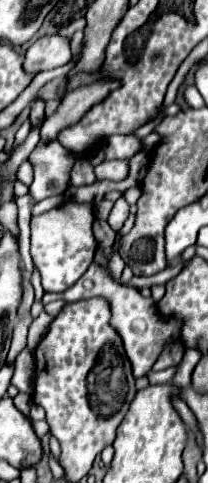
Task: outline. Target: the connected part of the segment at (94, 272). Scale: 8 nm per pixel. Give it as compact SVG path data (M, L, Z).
M91 264L91 268L83 274L83 278L79 280L69 289L61 293L45 292L42 302L44 305L54 300L67 300L67 302L76 302L83 299L89 299L94 296L107 298L109 306L111 306L111 326L115 326L115 330L119 330L121 338L123 338L123 346L125 346L125 354L131 360L133 366L133 376L141 378L147 376L151 366L155 364L157 356L161 354L161 350L165 348L165 344L173 342L179 336L179 322L173 318L165 318L157 312L153 298L143 298L139 294L139 290L135 288L127 288L121 286L117 280L113 280L107 272L107 268L101 268L97 264Z

